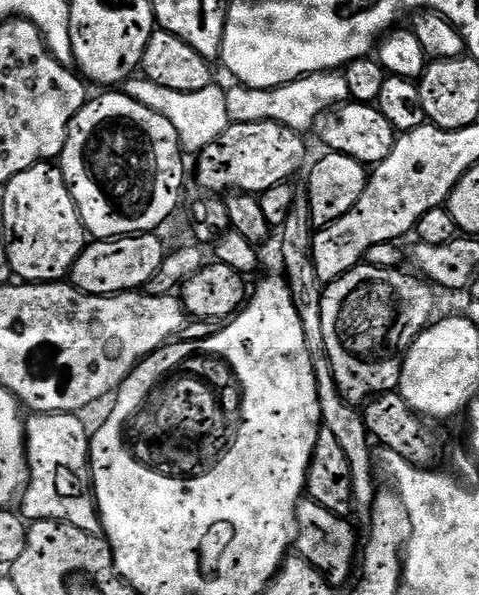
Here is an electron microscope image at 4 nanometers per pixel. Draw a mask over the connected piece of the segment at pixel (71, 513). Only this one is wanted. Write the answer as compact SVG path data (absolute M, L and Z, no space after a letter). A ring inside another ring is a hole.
M30 413L25 418L25 455L29 461L29 482L19 499L19 513L22 518L30 523L35 522L70 522L75 528L83 528L83 532L100 535L102 533L101 520L97 513L97 500L93 497L91 475L89 473L89 440L91 437L90 427L85 427L85 422L80 413L76 414L35 414Z

